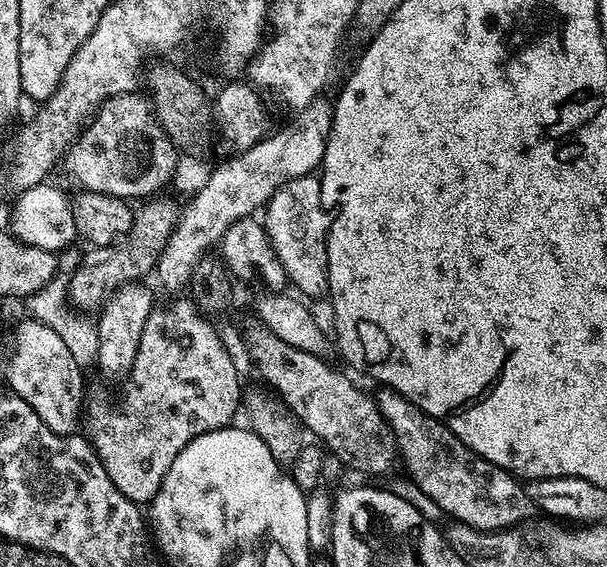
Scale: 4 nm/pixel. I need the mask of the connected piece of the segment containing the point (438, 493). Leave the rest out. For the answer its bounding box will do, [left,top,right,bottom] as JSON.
[374,388,534,530]

